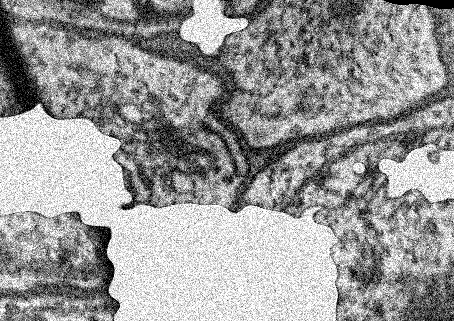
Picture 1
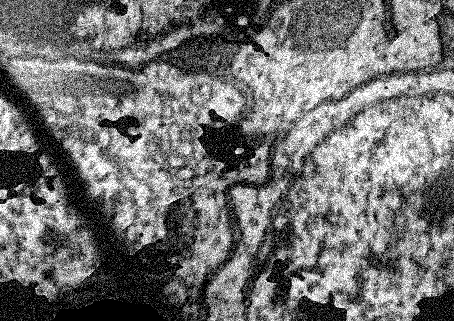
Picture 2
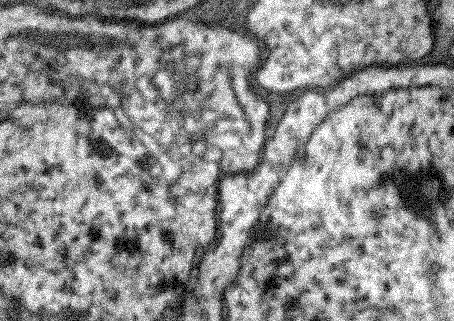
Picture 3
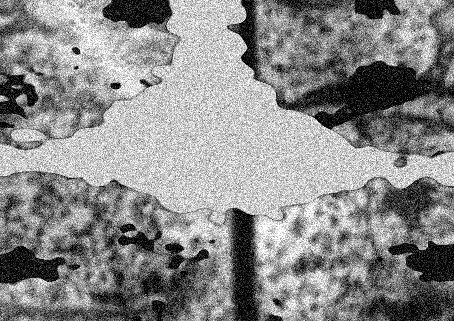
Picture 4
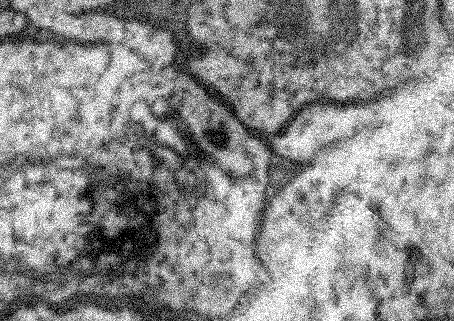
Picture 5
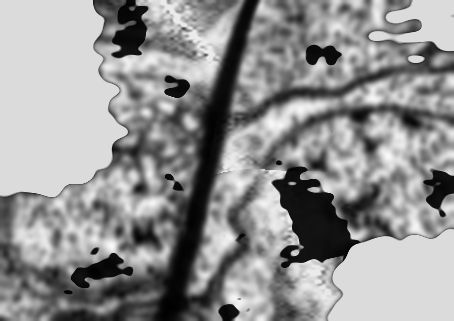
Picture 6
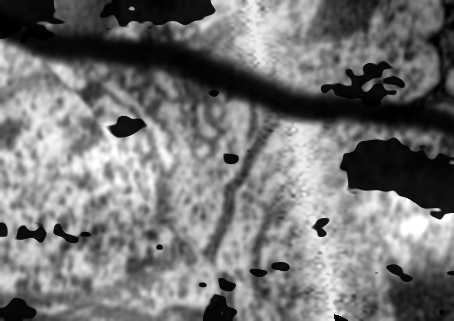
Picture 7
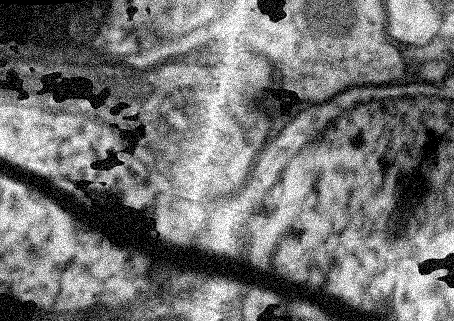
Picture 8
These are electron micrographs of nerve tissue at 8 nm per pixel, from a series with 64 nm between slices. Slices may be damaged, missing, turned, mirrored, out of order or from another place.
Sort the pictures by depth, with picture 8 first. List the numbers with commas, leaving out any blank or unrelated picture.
8, 2, 3, 4, 7, 1, 6, 5

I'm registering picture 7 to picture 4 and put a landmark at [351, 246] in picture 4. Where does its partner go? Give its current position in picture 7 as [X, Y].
[368, 210]

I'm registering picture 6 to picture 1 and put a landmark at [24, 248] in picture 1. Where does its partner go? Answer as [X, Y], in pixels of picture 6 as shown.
[49, 284]

